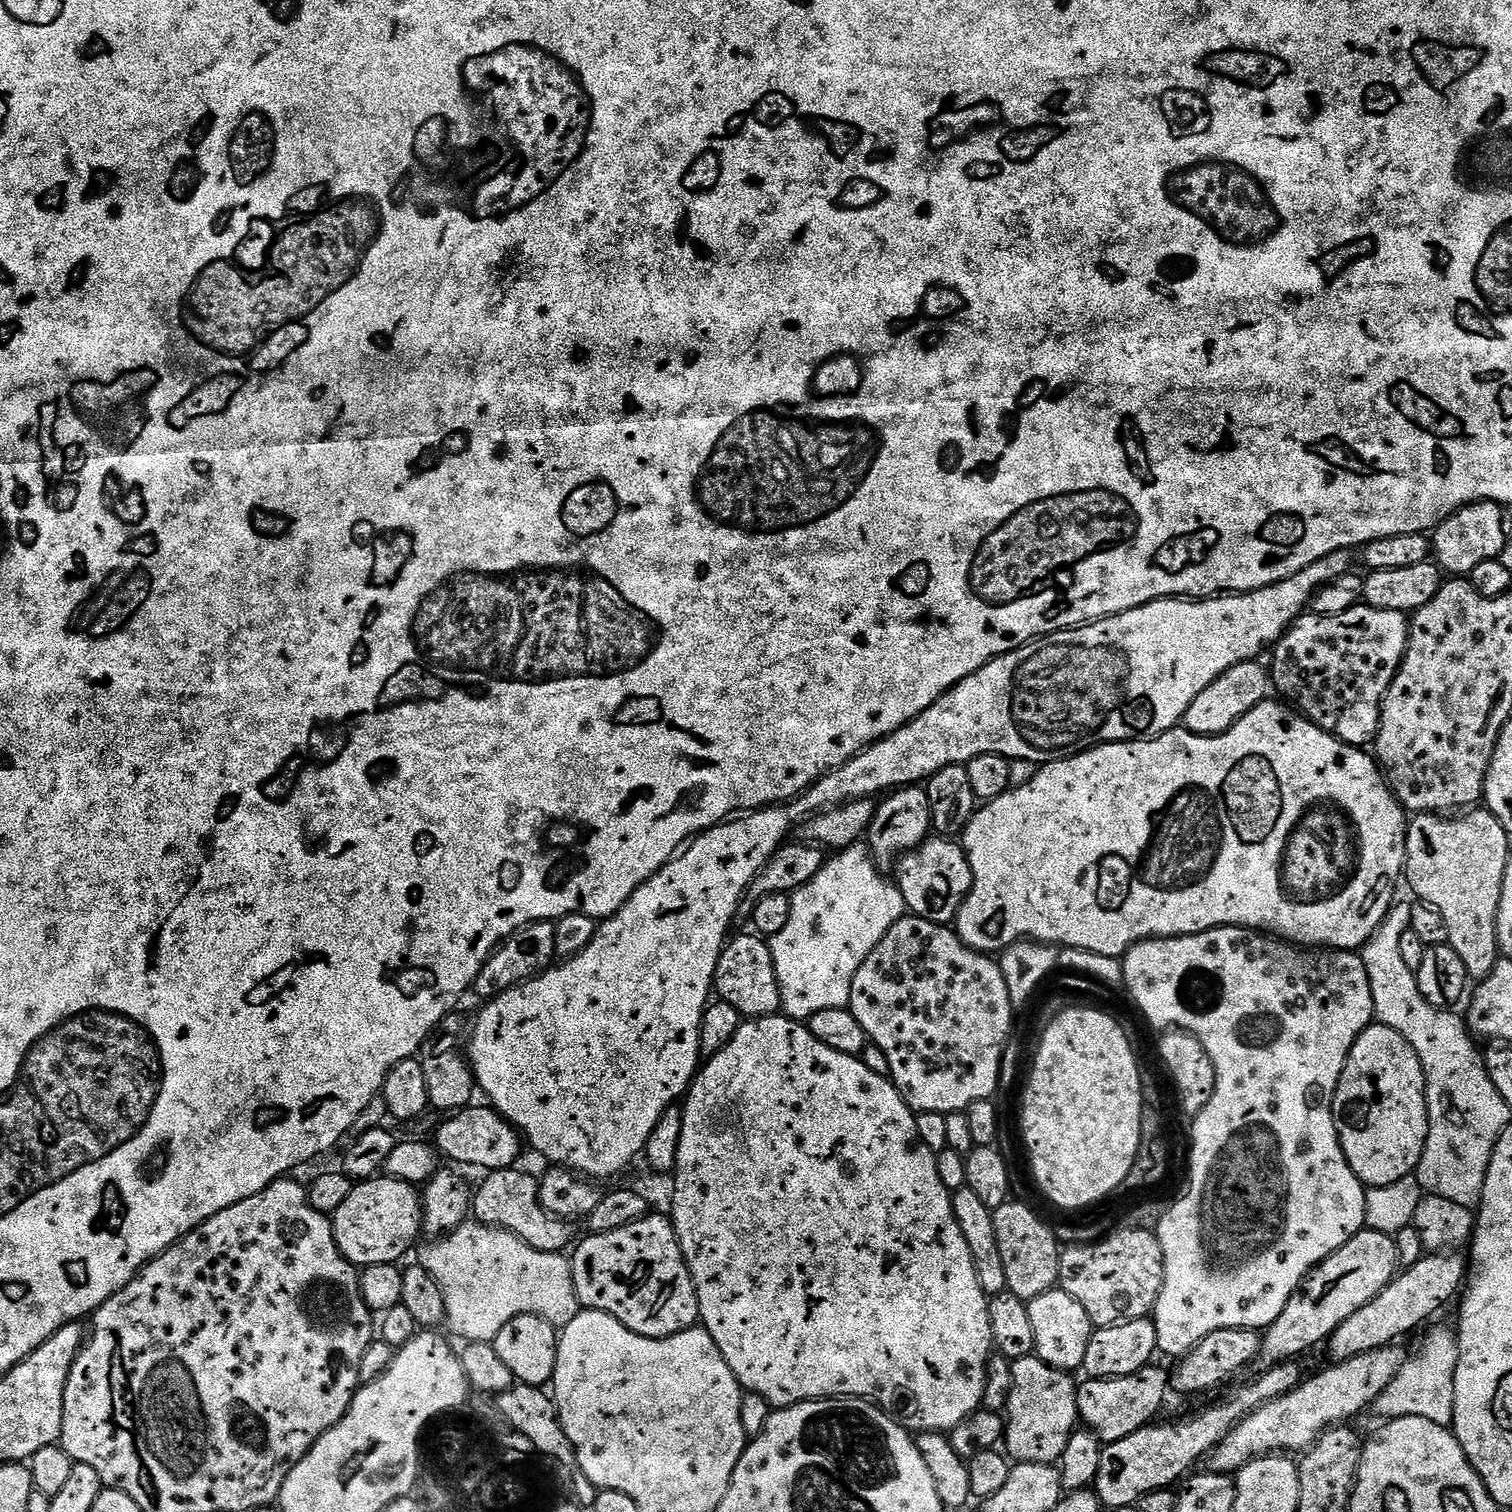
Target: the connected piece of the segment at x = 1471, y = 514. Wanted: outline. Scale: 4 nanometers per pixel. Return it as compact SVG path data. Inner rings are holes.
M1480 500L1477 504L1467 504L1453 516L1446 517L1430 536L1431 555L1435 563L1449 577L1468 578L1471 577L1474 566L1500 557L1506 542L1504 512L1505 509L1492 500Z

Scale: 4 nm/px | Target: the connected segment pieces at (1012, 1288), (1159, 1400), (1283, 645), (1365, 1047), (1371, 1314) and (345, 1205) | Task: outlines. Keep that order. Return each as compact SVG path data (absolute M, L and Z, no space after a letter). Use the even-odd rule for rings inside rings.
M1009 1202L1003 1204L992 1213L994 1218L994 1234L998 1237L998 1250L1002 1254L1002 1263L1006 1270L1007 1291L1018 1294L1018 1298L1030 1301L1038 1298L1038 1294L1046 1294L1051 1288L1057 1287L1060 1283L1060 1254L1062 1245L1057 1233L1048 1229L1048 1224L1032 1208L1024 1204Z
M1149 1366L1138 1370L1138 1374L1126 1374L1126 1378L1088 1378L1076 1389L1078 1398L1078 1414L1083 1427L1092 1432L1104 1444L1113 1444L1122 1438L1130 1438L1138 1430L1148 1427L1157 1419L1156 1416L1164 1408L1164 1399L1170 1396L1170 1376L1167 1371Z
M1357 606L1346 610L1342 614L1334 614L1333 616L1317 616L1315 614L1305 614L1300 616L1293 622L1292 627L1285 632L1284 637L1277 640L1271 649L1272 664L1270 663L1270 684L1273 689L1276 688L1281 692L1283 699L1300 715L1305 716L1311 724L1318 726L1326 734L1330 734L1334 738L1338 738L1343 744L1349 744L1355 748L1367 749L1369 745L1375 741L1378 730L1380 729L1380 711L1382 710L1382 702L1386 690L1390 690L1390 682L1394 682L1394 678L1398 674L1400 664L1404 661L1404 655L1408 649L1408 630L1410 620L1407 615L1398 610L1378 610L1367 606Z
M1374 1022L1354 1042L1354 1046L1346 1058L1346 1066L1342 1070L1340 1081L1336 1087L1336 1097L1332 1103L1332 1117L1334 1118L1334 1126L1338 1130L1340 1145L1346 1154L1346 1162L1350 1162L1350 1170L1354 1170L1357 1178L1368 1188L1390 1186L1391 1183L1396 1182L1400 1178L1406 1178L1407 1175L1415 1173L1417 1166L1420 1165L1420 1159L1428 1141L1428 1103L1426 1102L1426 1094L1424 1093L1422 1062L1418 1062L1418 1054L1414 1054L1410 1042L1406 1042L1406 1038L1402 1038L1402 1034L1398 1034L1398 1030L1390 1030L1385 1024Z
M1445 1250L1425 1254L1418 1262L1414 1262L1414 1266L1404 1268L1392 1279L1391 1284L1383 1288L1373 1300L1366 1302L1362 1310L1354 1310L1354 1314L1350 1314L1350 1318L1346 1318L1346 1322L1342 1322L1342 1326L1338 1326L1338 1330L1328 1337L1327 1359L1332 1362L1349 1360L1370 1350L1395 1345L1415 1328L1423 1329L1423 1324L1439 1308L1446 1307L1452 1299L1455 1301L1461 1295L1470 1272L1469 1261L1462 1253L1460 1250Z
M381 1174L370 1180L353 1183L350 1198L346 1198L346 1202L342 1202L342 1206L338 1206L331 1221L332 1233L336 1239L338 1250L351 1264L355 1264L361 1269L375 1264L396 1264L411 1250L412 1243L418 1238L421 1239L424 1222L422 1196L417 1185L407 1184L401 1180L395 1180L390 1175Z

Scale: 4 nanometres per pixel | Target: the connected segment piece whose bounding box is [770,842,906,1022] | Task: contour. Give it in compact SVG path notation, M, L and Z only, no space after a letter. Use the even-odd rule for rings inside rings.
M857 842L848 848L837 851L836 856L829 859L797 892L791 893L792 905L790 918L786 927L778 930L770 938L774 970L778 974L778 990L780 991L780 1006L783 1015L792 1020L806 1022L818 1010L834 1010L848 1008L850 990L854 982L854 974L870 958L870 950L886 938L890 926L906 915L904 899L899 887L883 876L881 865L877 864L875 856L867 843Z

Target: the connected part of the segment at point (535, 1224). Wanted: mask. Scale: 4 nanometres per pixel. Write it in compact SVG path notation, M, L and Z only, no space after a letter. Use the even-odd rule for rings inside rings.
M511 1167L488 1172L480 1188L478 1184L475 1189L471 1215L481 1224L513 1232L515 1236L522 1238L522 1242L534 1246L534 1250L563 1253L564 1247L573 1243L573 1225L569 1221L561 1220L559 1216L551 1216L541 1206L540 1186L535 1175L532 1177L528 1172L516 1171L515 1167Z

